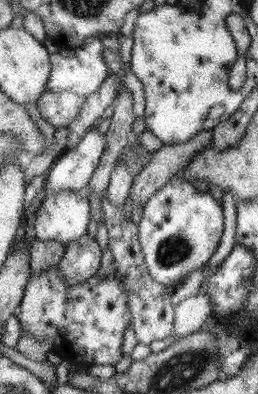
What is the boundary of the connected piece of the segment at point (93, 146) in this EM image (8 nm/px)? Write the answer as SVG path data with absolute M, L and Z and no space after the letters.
M90 129L73 149L65 150L46 172L46 195L61 190L85 192L104 149L103 134L97 129Z

